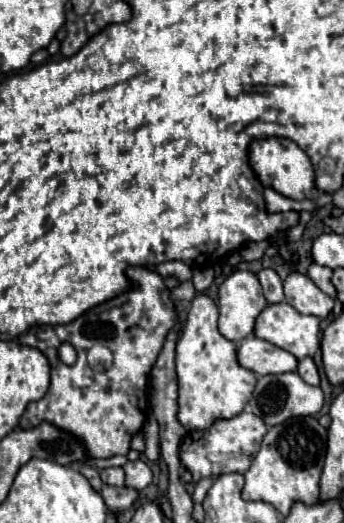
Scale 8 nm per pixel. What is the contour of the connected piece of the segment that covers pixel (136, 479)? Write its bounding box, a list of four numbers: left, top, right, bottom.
[124,459,152,491]

